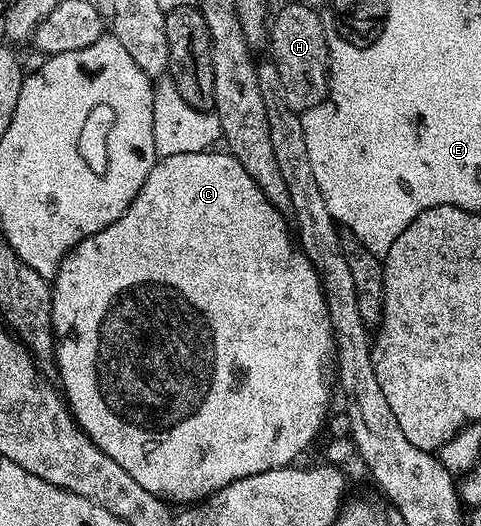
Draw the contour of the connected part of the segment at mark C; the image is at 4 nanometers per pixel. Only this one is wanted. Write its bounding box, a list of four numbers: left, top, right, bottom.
[51,151,335,504]

